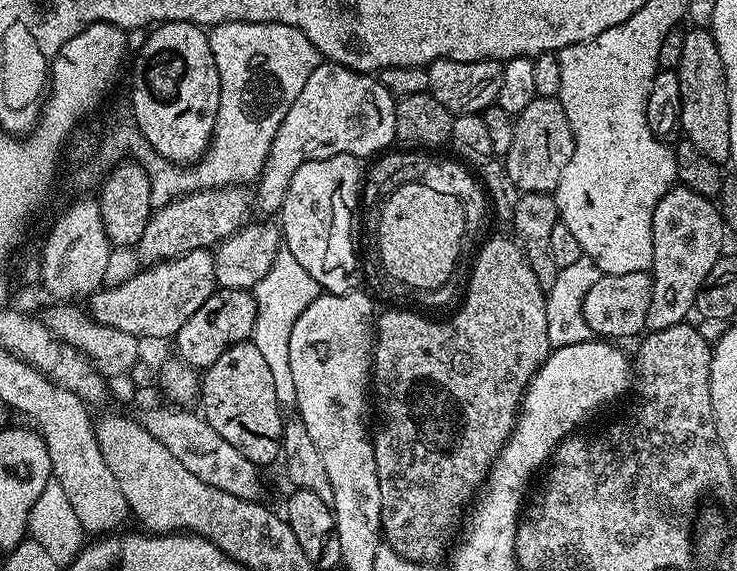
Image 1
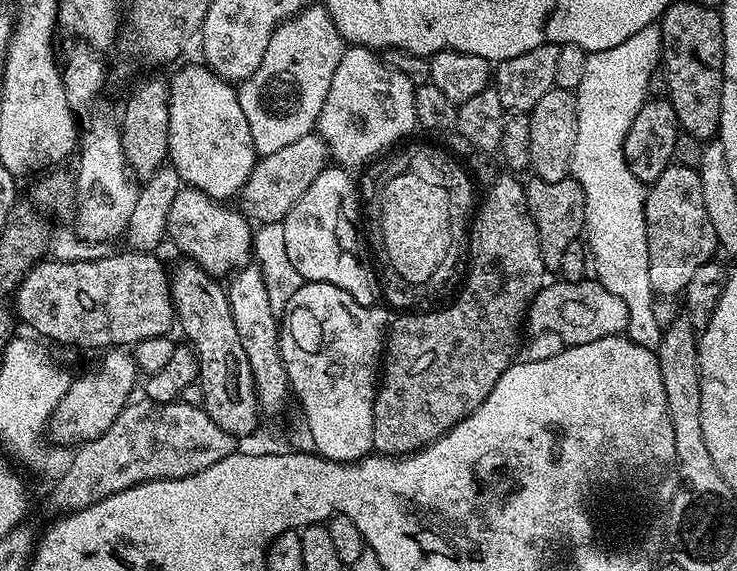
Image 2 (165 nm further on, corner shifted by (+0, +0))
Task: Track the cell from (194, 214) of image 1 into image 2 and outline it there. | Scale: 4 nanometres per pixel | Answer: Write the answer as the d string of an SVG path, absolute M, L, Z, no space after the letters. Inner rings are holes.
M318 134L303 136L298 142L290 142L290 146L282 146L282 150L274 150L274 154L260 156L239 194L239 207L245 216L260 224L284 221L298 198L310 190L310 182L329 164L330 149Z

